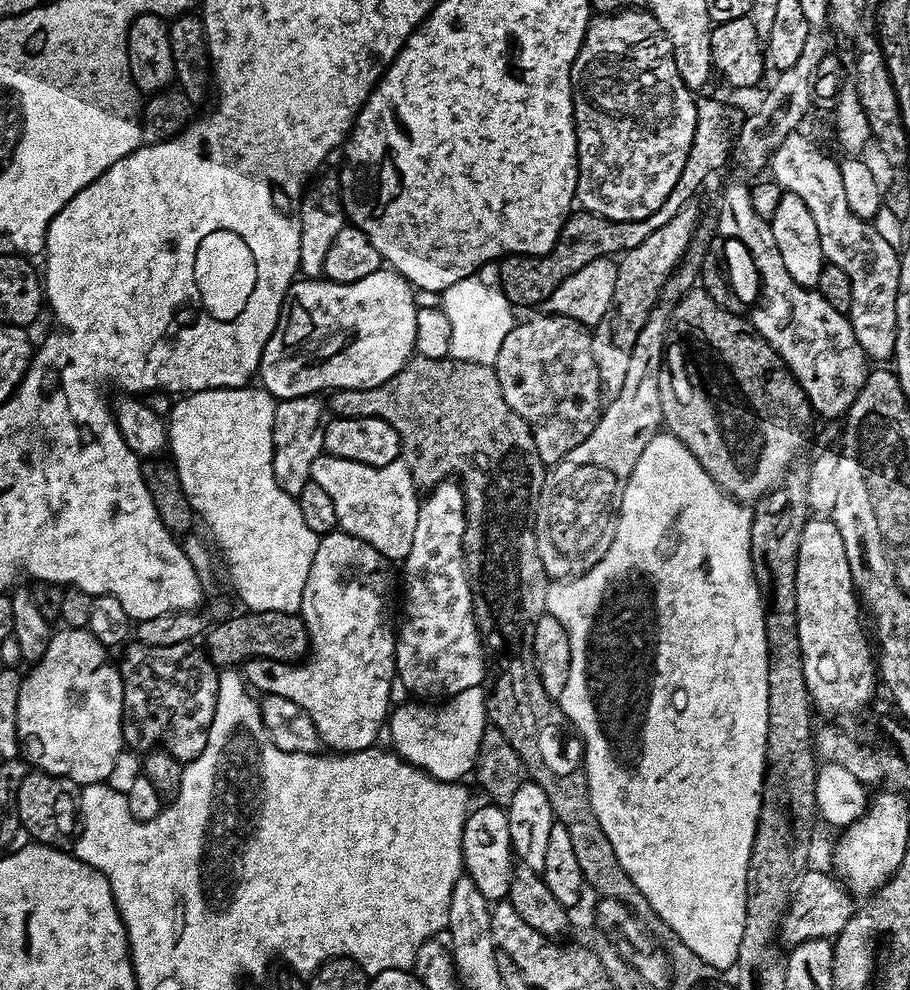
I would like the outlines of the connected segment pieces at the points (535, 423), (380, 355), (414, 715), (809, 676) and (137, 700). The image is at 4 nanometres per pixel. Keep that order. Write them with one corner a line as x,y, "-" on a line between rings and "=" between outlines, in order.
539,315
512,326
493,368
506,404
531,427
539,457
551,466
590,436
602,393
589,327
566,315
=
382,266
367,278
339,284
327,278
297,278
292,281
280,317
266,350
262,350
259,383
277,401
324,394
338,388
373,388
398,374
416,352
418,301
408,279
=
478,686
460,691
440,703
410,700
408,704
395,707
389,713
386,728
390,730
396,754
424,770
432,779
448,783
465,779
464,776
475,769
478,746
488,727
486,696
485,689
=
813,515
804,524
802,542
798,546
796,589
798,590
796,611
798,642
802,646
802,666
813,705
819,711
821,708
828,718
851,717
859,708
864,708
871,702
876,686
878,688
878,664
874,659
874,648
870,643
869,633
867,636
863,626
860,625
862,604
858,599
857,581
850,574
850,562
846,562
846,545
842,543
842,534
838,534
838,526
827,515
=
136,640
123,649
122,660
118,662
123,678
123,734
125,743
135,751
148,752
162,745
165,751
185,764
202,754
206,748
214,710
217,708
219,671
207,653
196,646
191,641
175,643
174,646
146,646

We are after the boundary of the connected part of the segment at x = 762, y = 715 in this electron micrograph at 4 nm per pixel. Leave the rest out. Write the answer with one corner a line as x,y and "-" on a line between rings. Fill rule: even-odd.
664,430
652,437
642,454
638,454
638,462
634,462
634,470
628,479
628,485
620,499
620,516
616,519
614,530
614,542
610,542
610,550
602,554
602,558
590,570
586,570
581,576
574,576
567,580
549,583
547,615
558,618
562,626
566,626
566,634
570,634
570,678
566,682
566,690
562,690
559,698
560,709
564,712
564,719
578,733
584,742
584,769
588,779
590,790
590,806
594,806
594,814
598,814
598,823
602,830
606,830
606,838
610,838
610,846
614,846
614,854
618,854
618,862
622,862
622,870
630,874
634,886
642,890
646,902
656,911
662,922
698,954
710,966
721,970
733,967
738,958
738,946
742,946
742,930
746,930
746,902
748,901
748,867
750,866
750,854
756,837
756,827
760,818
760,801
764,799
764,770
768,767
768,755
766,754
766,738
768,737
768,650
764,647
764,613
766,600
762,595
762,589
756,583
756,575
752,569
752,555
750,554
750,526
752,525
752,508
747,503
741,502
722,491
702,470
698,458
690,454
688,447

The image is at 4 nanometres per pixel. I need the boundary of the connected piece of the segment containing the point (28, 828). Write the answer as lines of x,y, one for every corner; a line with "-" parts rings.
32,770
18,786
16,813
20,816
20,828
33,841
53,846
68,846
73,843
82,823
80,810
81,785
64,776
51,776
49,772

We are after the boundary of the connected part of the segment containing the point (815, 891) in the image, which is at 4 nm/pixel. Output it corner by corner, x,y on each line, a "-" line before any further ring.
805,870
792,889
792,900
778,929
779,943
785,949
791,950
804,940
836,937
844,929
846,922
850,922
854,911
852,899
853,893
842,886
835,875

